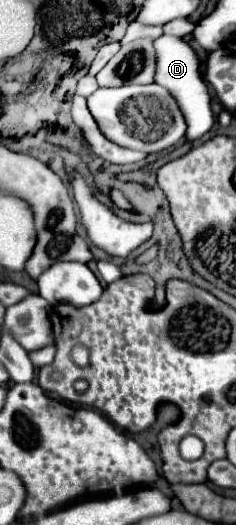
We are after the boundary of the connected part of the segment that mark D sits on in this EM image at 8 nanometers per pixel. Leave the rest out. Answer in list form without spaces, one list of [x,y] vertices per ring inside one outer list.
[[[161,35],[159,39],[155,39],[155,49],[157,49],[155,83],[165,87],[173,95],[173,99],[177,99],[177,105],[181,107],[181,113],[185,115],[185,123],[187,123],[185,139],[193,143],[199,137],[203,137],[215,123],[215,115],[211,113],[211,107],[209,107],[211,105],[209,91],[207,91],[207,85],[201,81],[199,59],[193,53],[193,49],[187,45],[187,41],[183,41],[181,37]]]

